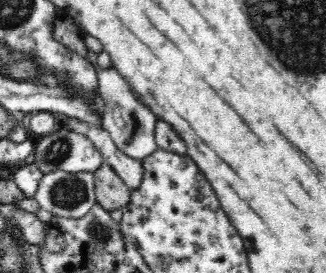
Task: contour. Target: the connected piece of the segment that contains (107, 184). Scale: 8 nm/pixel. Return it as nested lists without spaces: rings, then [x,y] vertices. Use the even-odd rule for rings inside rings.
[[[102,162],[102,166],[94,173],[96,197],[98,204],[105,210],[122,208],[129,202],[130,188],[125,181],[115,173],[109,162]]]

